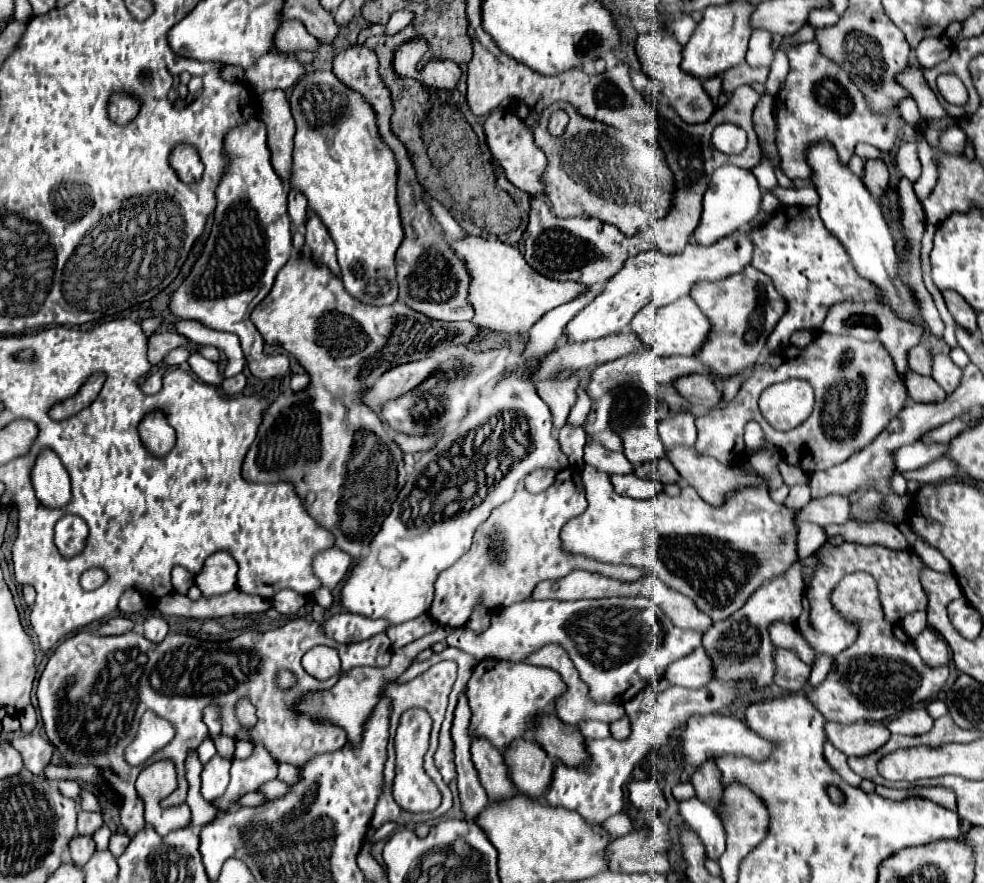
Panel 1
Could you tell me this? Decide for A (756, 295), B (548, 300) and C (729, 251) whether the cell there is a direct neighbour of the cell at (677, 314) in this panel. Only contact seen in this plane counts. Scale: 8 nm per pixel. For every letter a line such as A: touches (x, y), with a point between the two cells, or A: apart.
A: touches (705, 315)
B: apart
C: touches (635, 314)

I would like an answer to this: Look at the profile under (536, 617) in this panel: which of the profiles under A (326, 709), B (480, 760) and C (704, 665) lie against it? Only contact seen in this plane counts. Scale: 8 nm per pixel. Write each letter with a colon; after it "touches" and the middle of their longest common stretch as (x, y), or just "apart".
A: touches (447, 636)
B: apart
C: touches (682, 657)

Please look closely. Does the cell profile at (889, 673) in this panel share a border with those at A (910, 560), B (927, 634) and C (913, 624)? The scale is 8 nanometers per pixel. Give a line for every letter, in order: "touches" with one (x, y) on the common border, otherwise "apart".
A: touches (849, 620)
B: touches (923, 658)
C: touches (904, 630)

